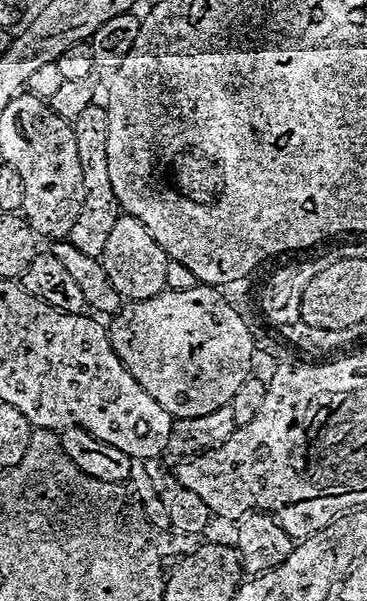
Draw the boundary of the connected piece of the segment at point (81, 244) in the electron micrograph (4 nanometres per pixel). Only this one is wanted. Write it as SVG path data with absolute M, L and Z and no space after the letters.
M94 101L78 117L71 120L74 141L78 144L78 161L82 165L82 185L84 200L78 213L78 221L74 221L74 229L70 229L67 242L74 245L81 253L99 259L102 249L106 249L106 241L114 230L114 221L121 215L120 202L114 197L114 188L110 186L110 168L106 166L106 132L110 129L110 117L107 106Z

